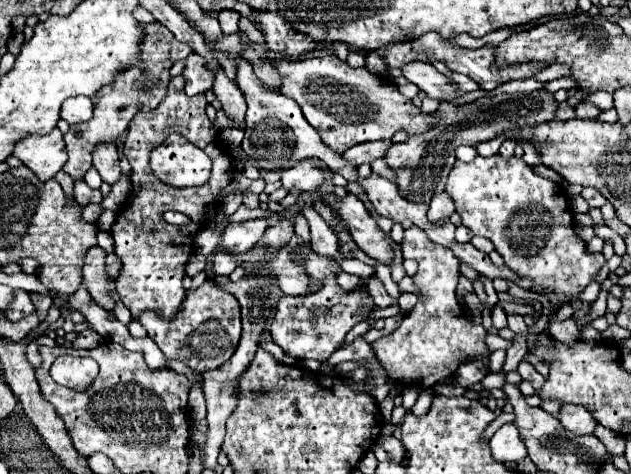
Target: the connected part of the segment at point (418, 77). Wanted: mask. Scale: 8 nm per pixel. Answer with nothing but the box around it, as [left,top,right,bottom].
[403,62,459,102]

